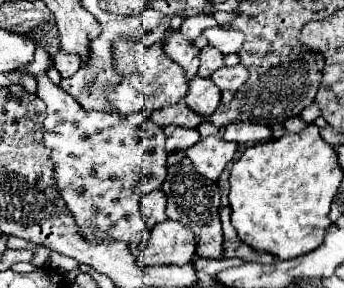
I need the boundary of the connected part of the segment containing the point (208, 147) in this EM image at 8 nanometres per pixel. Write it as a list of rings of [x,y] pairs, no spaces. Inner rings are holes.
[[[204,137],[192,149],[188,149],[188,157],[194,163],[196,171],[210,181],[218,181],[220,173],[224,171],[226,163],[234,157],[238,143],[228,143],[220,137]]]

